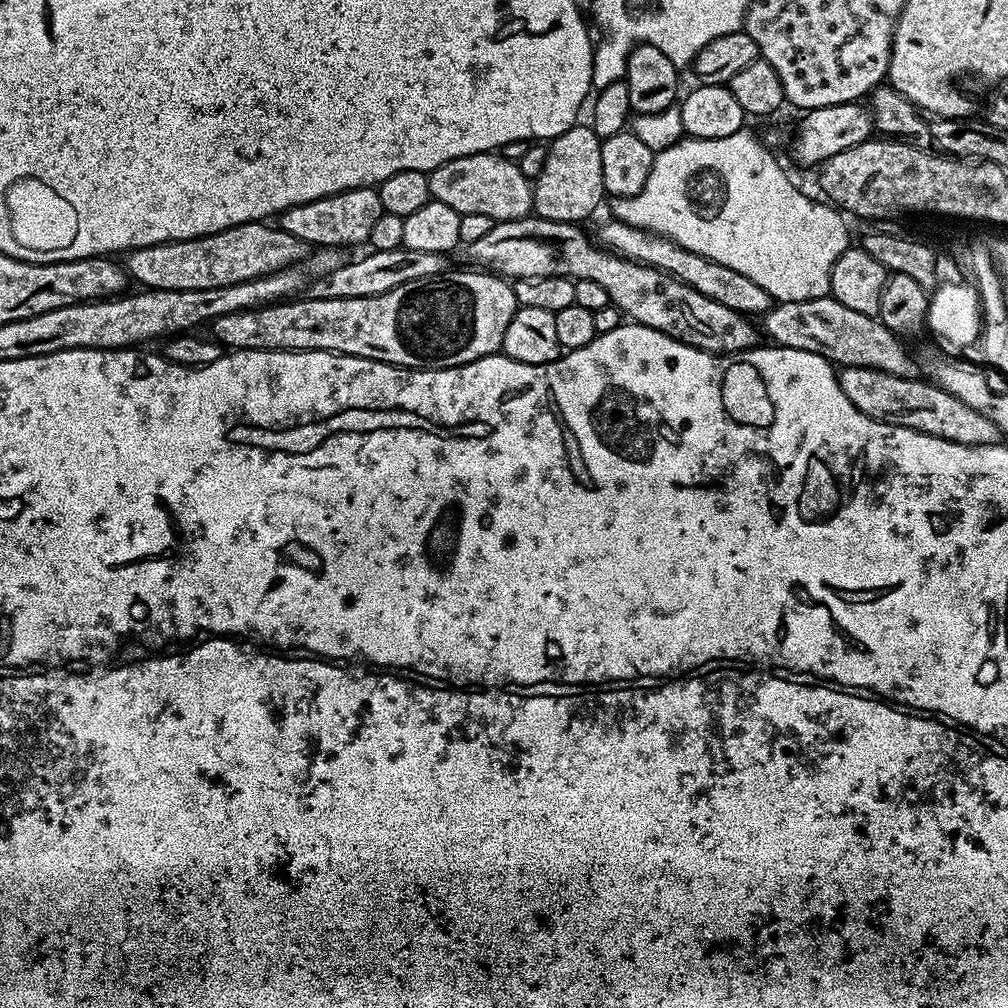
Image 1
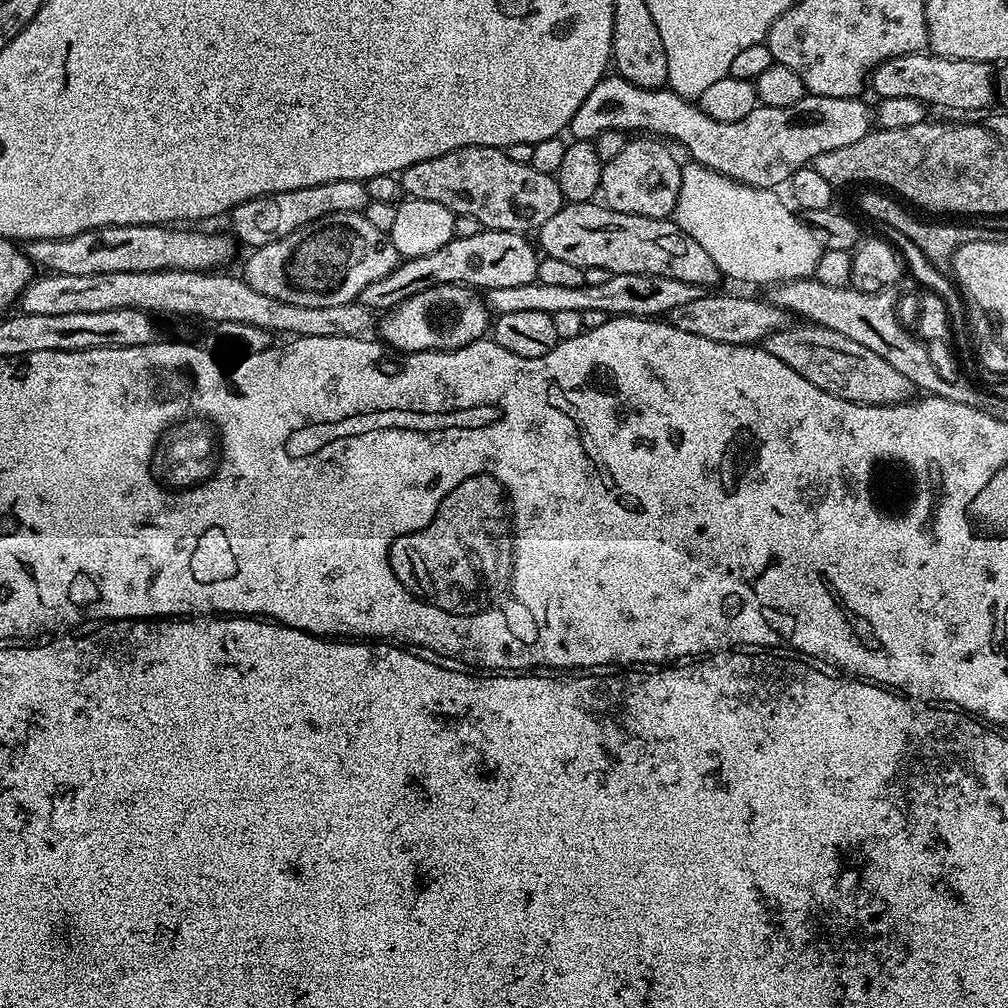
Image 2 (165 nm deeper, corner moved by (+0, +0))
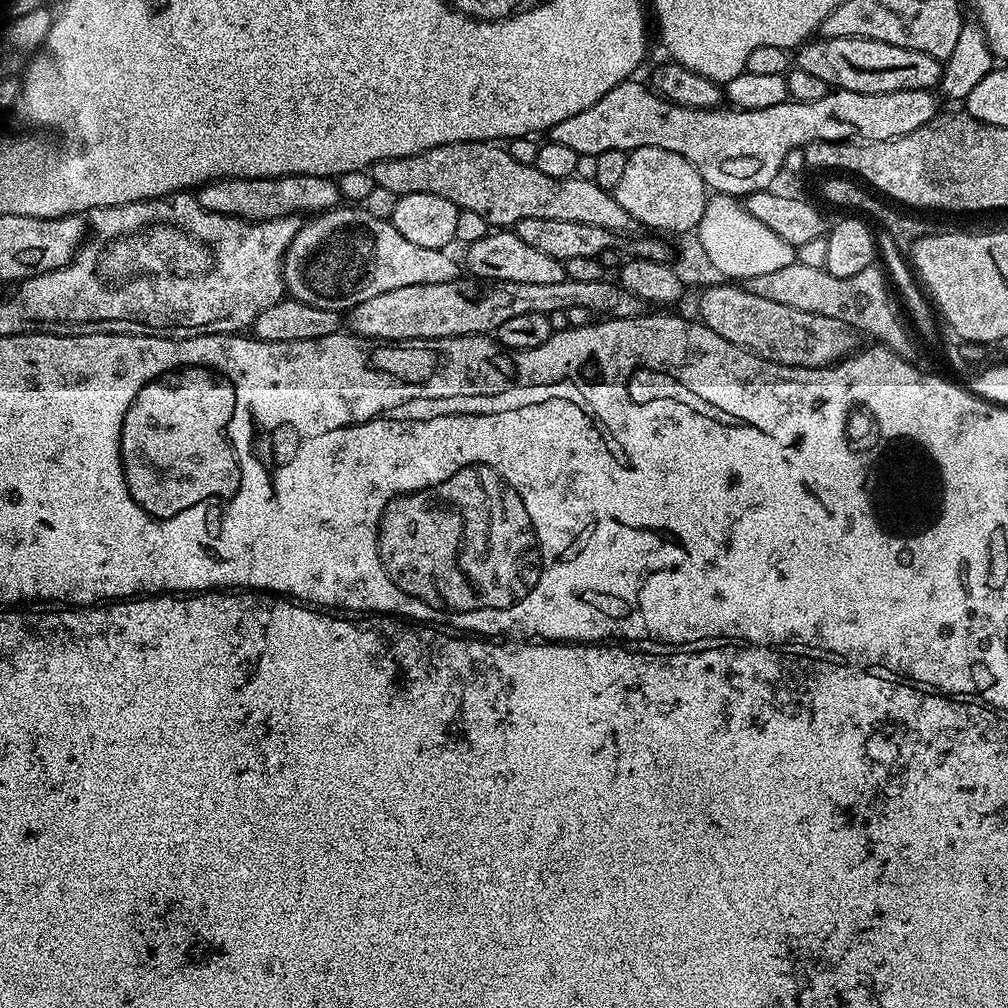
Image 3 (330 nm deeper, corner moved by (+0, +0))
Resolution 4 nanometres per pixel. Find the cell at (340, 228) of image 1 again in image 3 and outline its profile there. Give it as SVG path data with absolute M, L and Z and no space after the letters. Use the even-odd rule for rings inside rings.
M279 176L278 178L234 178L211 180L195 189L195 198L206 210L226 214L239 220L273 220L296 216L300 212L319 214L329 212L341 203L340 191L331 176Z

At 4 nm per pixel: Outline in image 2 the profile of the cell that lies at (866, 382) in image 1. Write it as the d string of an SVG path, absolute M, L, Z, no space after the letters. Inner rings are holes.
M800 322L797 328L789 326L783 328L781 332L770 334L763 340L762 347L770 354L774 354L774 358L786 362L786 366L790 366L790 370L794 370L794 374L802 374L802 378L806 378L806 382L814 382L814 386L843 400L849 400L855 404L899 404L913 399L914 389L910 378L898 374L898 370L894 370L894 366L890 366L890 362L886 362L886 358L878 358L878 354L874 354L874 350L868 349L867 346L861 346L858 342L846 338L846 334L838 334L829 328L819 328L817 324Z

